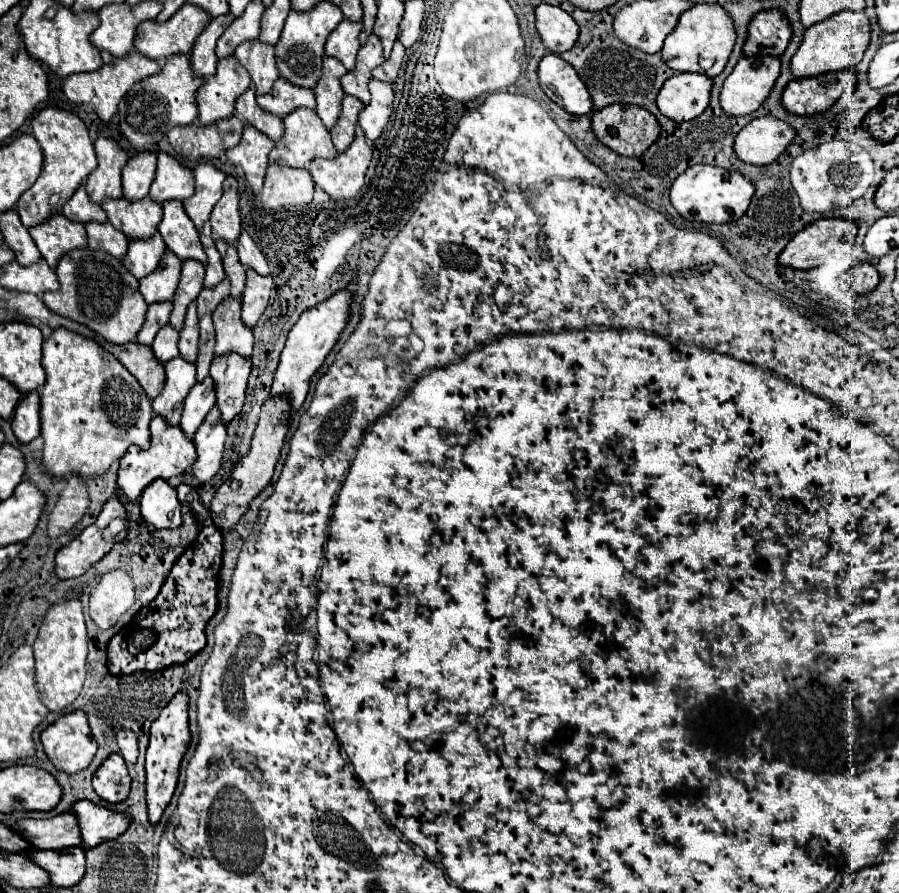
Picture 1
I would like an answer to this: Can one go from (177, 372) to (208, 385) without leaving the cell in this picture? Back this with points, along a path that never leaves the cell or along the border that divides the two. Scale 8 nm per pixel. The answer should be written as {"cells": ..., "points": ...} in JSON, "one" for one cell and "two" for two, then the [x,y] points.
{"cells":"two","points":[[179,426],[185,399],[188,397],[190,390],[194,387],[194,384],[197,383]]}

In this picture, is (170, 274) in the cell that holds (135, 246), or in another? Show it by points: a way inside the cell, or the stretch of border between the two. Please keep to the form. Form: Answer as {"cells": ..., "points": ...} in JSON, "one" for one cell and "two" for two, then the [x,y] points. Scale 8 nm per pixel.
{"cells":"two","points":[[139,281],[152,274],[158,268],[158,264],[160,264],[160,260],[167,249]]}

